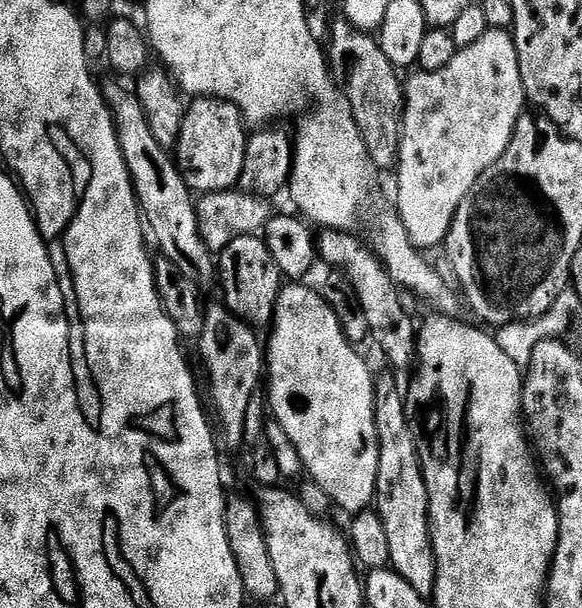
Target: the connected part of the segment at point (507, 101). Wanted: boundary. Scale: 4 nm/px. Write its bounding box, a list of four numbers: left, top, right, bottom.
[393,27,528,250]

